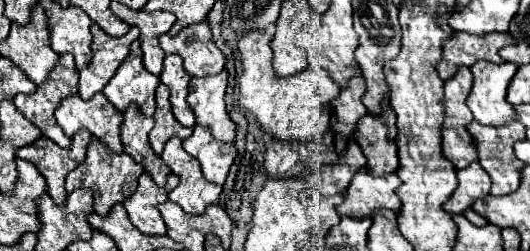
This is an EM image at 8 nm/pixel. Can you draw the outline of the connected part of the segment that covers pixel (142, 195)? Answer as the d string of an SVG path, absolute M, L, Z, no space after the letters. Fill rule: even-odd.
M145 171L139 177L139 185L135 193L125 201L125 209L129 213L131 223L145 235L165 235L165 223L159 215L157 205L167 201L169 191L179 183L179 177L175 173L167 175L165 187L157 187L151 179L151 175Z

